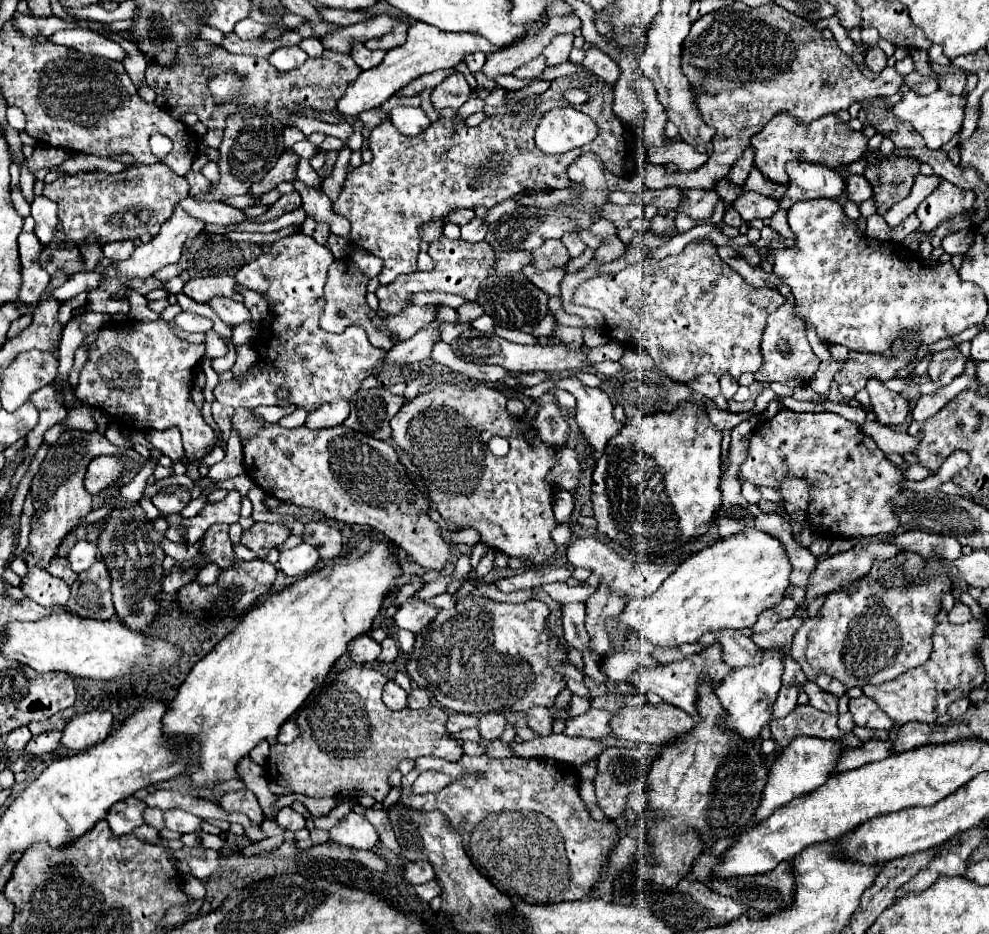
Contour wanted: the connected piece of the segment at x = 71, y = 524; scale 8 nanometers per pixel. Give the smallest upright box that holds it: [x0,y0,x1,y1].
[22,431,126,567]

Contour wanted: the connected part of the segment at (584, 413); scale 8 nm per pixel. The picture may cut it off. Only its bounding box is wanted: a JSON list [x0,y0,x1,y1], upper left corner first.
[556,377,620,451]

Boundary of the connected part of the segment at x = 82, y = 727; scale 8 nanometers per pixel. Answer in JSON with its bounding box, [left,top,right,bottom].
[62,711,112,751]

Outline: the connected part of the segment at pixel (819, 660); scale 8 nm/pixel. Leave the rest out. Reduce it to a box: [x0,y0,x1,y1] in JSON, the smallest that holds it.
[790,571,952,697]

